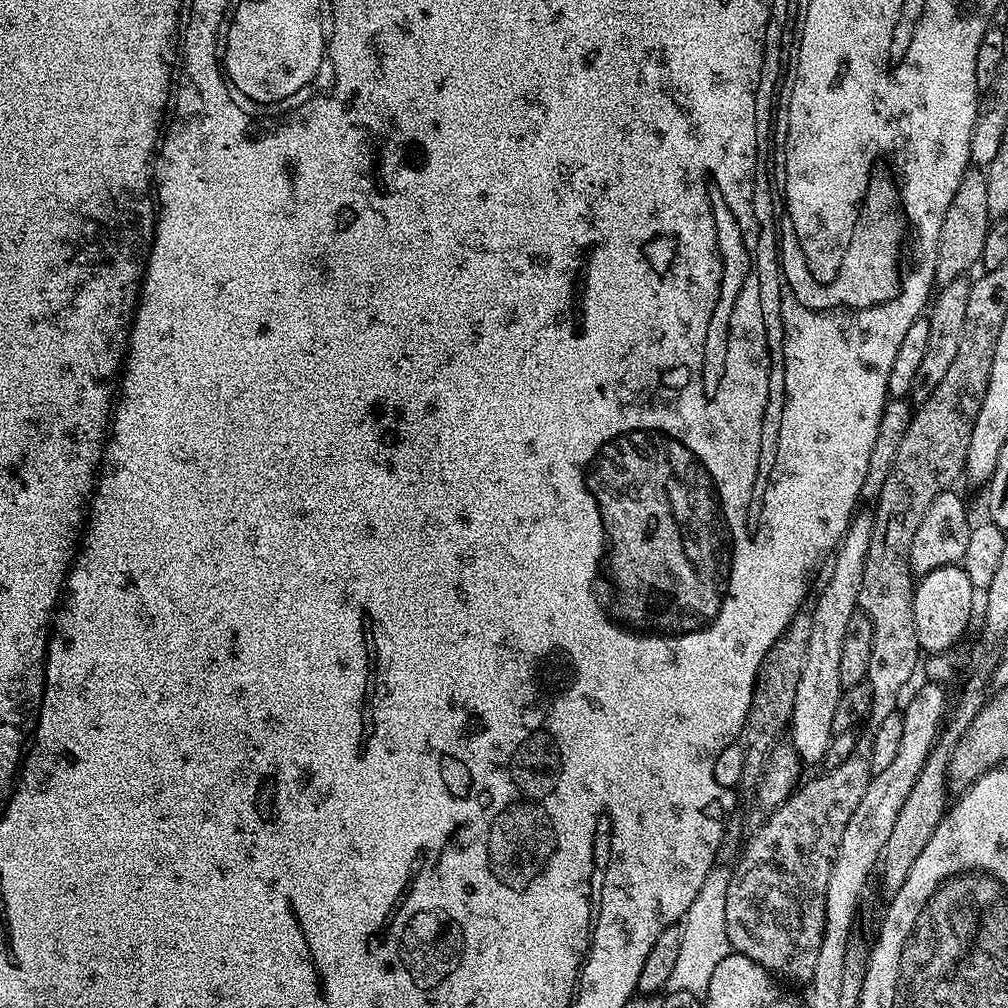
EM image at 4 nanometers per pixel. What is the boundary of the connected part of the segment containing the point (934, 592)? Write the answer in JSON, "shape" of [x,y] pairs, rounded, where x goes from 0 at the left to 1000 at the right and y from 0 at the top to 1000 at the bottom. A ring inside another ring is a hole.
{"shape":[[[947,560],[912,572],[907,589],[907,635],[914,639],[912,642],[918,648],[937,647],[953,638],[952,634],[964,615],[964,590],[966,584],[962,573],[958,573],[955,563]]]}

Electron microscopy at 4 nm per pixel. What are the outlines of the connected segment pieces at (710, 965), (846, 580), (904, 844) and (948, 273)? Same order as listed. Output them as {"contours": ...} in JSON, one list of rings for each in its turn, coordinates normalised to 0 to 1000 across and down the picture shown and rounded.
{"contours":[[[[711,859],[700,867],[700,875],[696,875],[696,883],[692,883],[692,891],[685,899],[679,909],[675,926],[677,927],[677,939],[665,966],[663,984],[684,984],[692,990],[697,990],[704,978],[704,970],[712,959],[712,954],[726,944],[724,931],[720,927],[720,883],[726,870],[725,864],[720,860]]],[[[856,506],[846,511],[845,519],[837,527],[837,534],[824,553],[825,568],[810,595],[810,603],[805,604],[807,621],[804,641],[800,644],[800,661],[796,665],[796,673],[792,673],[792,688],[788,688],[788,704],[784,715],[784,736],[799,759],[813,759],[816,755],[827,729],[827,703],[831,701],[831,692],[838,684],[831,666],[835,654],[835,633],[843,613],[851,606],[851,585],[855,585],[855,569],[859,562],[859,550],[863,546],[865,513],[864,507]]],[[[972,667],[966,668],[957,677],[948,703],[943,703],[911,772],[907,772],[907,780],[903,780],[903,788],[899,791],[895,804],[891,804],[891,813],[887,815],[887,823],[883,826],[883,831],[879,831],[879,839],[875,846],[877,881],[881,887],[895,883],[895,875],[899,875],[900,869],[903,868],[903,862],[911,852],[911,847],[915,847],[915,843],[919,843],[919,835],[923,835],[923,831],[927,831],[927,823],[931,823],[931,819],[937,814],[942,801],[942,793],[940,794],[940,790],[942,791],[940,780],[942,752],[946,748],[946,740],[950,740],[950,736],[956,731],[958,724],[966,716],[966,712],[970,712],[970,704],[974,704],[978,693],[976,682],[981,682],[981,679],[981,674]]],[[[961,166],[960,170],[957,171],[954,181],[950,181],[950,188],[946,188],[946,196],[942,196],[942,204],[938,204],[938,212],[935,216],[935,228],[931,232],[931,260],[929,261],[929,282],[936,284],[946,280],[946,276],[963,271],[963,266],[966,267],[971,263],[972,257],[974,256],[974,243],[978,241],[978,232],[980,231],[980,223],[985,221],[986,215],[982,212],[982,208],[978,205],[978,177],[976,171],[971,166]]]]}

